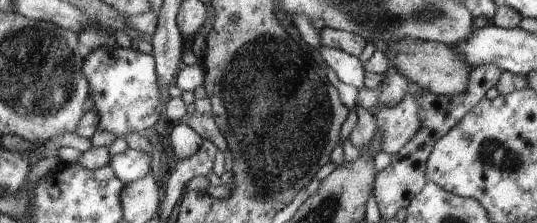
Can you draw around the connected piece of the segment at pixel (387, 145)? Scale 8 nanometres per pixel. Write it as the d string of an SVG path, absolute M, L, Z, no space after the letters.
M409 92L398 106L394 108L379 106L371 112L376 117L378 131L383 133L381 151L397 153L414 136L420 126L420 117L417 112L417 100Z

